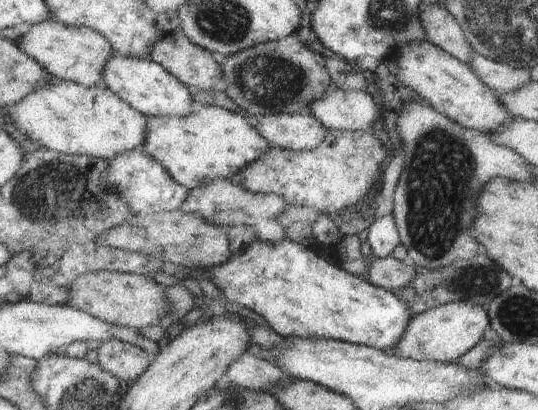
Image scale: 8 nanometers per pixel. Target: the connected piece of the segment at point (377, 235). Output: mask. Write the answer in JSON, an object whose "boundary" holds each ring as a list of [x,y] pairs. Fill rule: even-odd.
{"boundary":[[[394,216],[375,219],[369,227],[367,240],[373,258],[391,257],[392,252],[401,244],[401,235]]]}

